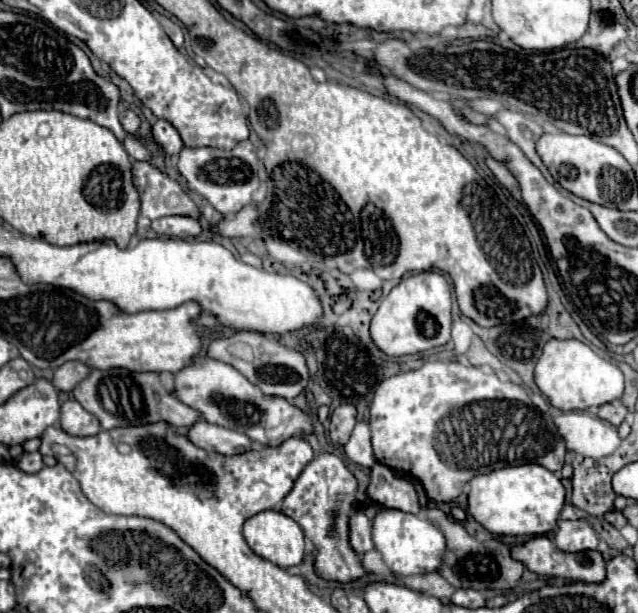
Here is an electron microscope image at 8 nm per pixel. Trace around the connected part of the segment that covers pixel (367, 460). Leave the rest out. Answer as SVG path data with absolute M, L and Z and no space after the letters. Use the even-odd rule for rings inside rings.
M366 421L356 423L350 441L344 445L344 453L362 467L372 467L376 463L372 445L370 445L370 427Z

